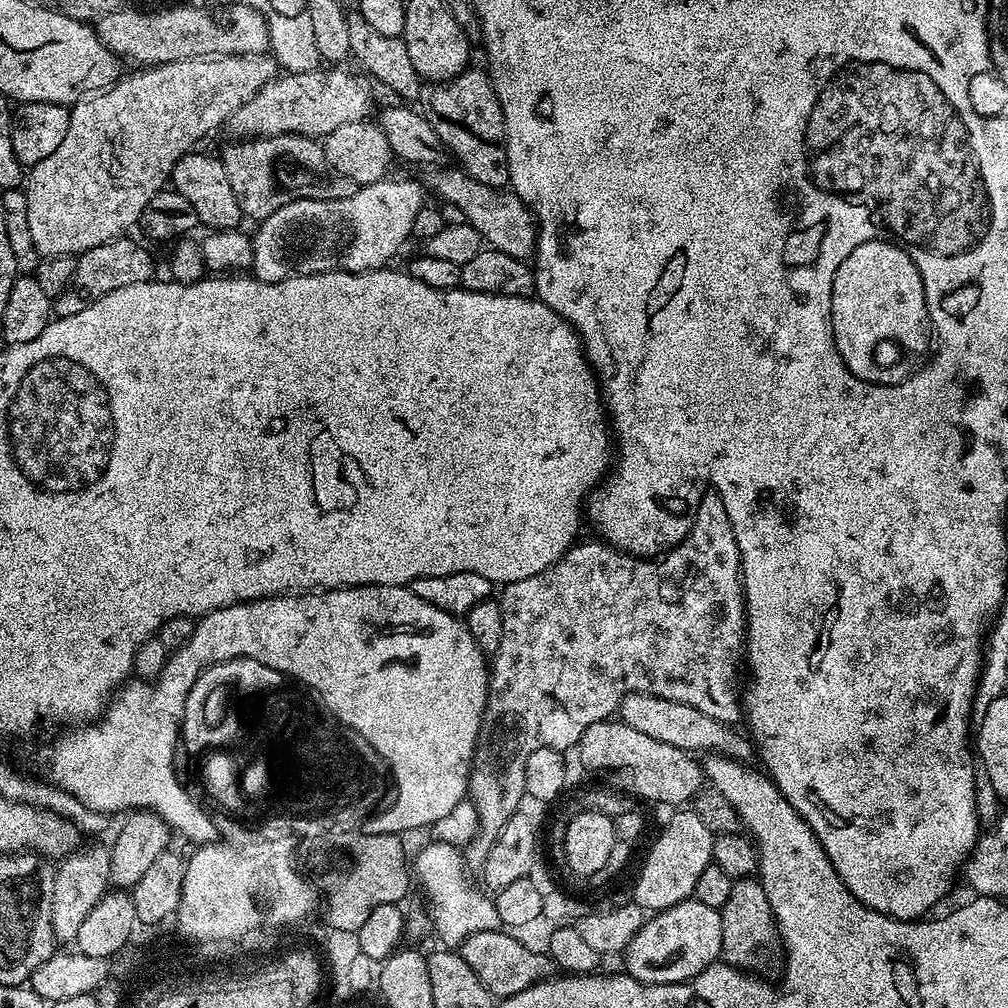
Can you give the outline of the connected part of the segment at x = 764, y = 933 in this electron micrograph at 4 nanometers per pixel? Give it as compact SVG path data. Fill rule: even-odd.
M752 876L735 879L727 902L722 909L719 909L719 913L722 922L721 955L725 963L754 974L766 974L764 972L779 965L782 954L780 936L776 920L773 918L773 911L770 910L766 892L759 879Z

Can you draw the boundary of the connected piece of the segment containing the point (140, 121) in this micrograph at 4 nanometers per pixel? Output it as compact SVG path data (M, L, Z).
M268 54L262 56L196 56L193 60L175 60L169 64L157 64L136 71L140 72L134 73L133 76L125 75L111 87L93 93L73 105L68 115L66 137L62 138L61 145L49 157L31 165L26 176L24 191L27 194L30 234L33 235L34 246L41 257L79 257L81 252L94 250L94 246L102 246L102 242L116 240L117 237L125 235L129 231L127 228L135 229L139 225L142 210L146 210L146 202L150 202L150 198L154 198L154 194L165 191L172 175L172 167L178 160L193 151L198 145L196 143L203 136L210 135L215 128L220 128L223 124L225 127L231 121L232 115L243 104L250 102L250 98L254 98L254 94L258 94L271 80L275 80L278 75L278 65Z

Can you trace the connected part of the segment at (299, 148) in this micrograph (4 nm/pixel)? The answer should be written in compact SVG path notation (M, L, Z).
M282 134L281 136L258 136L255 138L244 138L240 144L232 144L222 153L222 161L225 166L226 175L230 180L231 189L238 200L243 215L253 222L264 220L274 210L282 210L295 200L337 200L338 198L350 198L358 185L354 178L343 176L328 167L324 154L323 143L302 142L301 137L294 134Z

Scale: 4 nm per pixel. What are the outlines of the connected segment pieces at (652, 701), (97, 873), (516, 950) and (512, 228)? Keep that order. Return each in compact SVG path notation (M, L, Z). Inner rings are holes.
M629 692L622 698L618 716L641 734L689 754L721 754L741 762L751 761L751 756L752 759L754 756L754 748L747 735L739 736L733 725L718 722L710 718L710 714L702 714L702 710L694 710L694 706L686 706L682 702L670 702L645 692Z
M92 844L81 847L72 853L71 856L65 856L55 865L54 871L54 894L50 902L50 922L52 923L52 933L56 939L57 945L68 946L78 938L78 930L82 927L82 921L86 918L86 914L90 914L90 910L98 904L105 892L110 888L110 854L111 847L105 844Z
M482 930L478 934L470 934L470 938L458 945L460 956L466 958L470 970L478 974L482 986L486 986L493 998L513 996L553 975L554 965L547 951L535 952L516 936L519 935L508 930Z
M436 166L426 179L429 193L440 196L441 201L453 203L461 209L467 224L480 232L480 239L489 248L496 248L502 254L510 254L519 260L528 260L536 250L536 218L527 206L511 190L486 186L470 178L463 168Z

